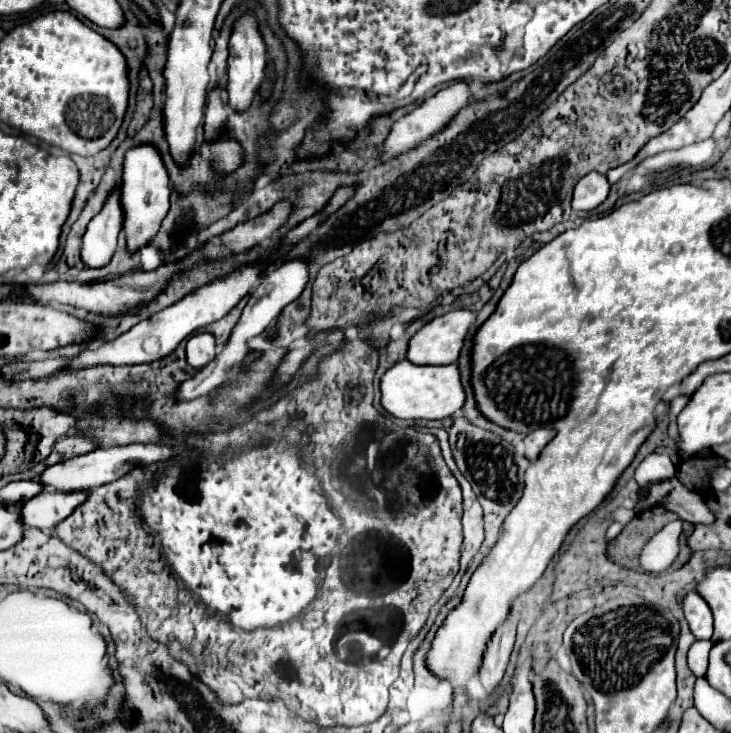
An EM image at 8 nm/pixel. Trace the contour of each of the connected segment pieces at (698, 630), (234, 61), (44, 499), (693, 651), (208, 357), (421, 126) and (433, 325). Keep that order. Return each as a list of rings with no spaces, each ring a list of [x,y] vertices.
[[[698,593],[684,597],[684,615],[696,639],[710,639],[714,633],[714,617],[708,603]]]
[[[252,13],[242,15],[236,25],[234,31],[230,35],[230,57],[228,57],[228,105],[236,111],[244,111],[250,107],[254,93],[258,89],[258,85],[264,79],[264,67],[266,67],[266,47],[264,41],[260,37],[258,31],[258,23],[256,17]]]
[[[42,491],[30,501],[26,501],[20,509],[22,525],[36,527],[40,531],[56,527],[60,521],[64,521],[74,507],[86,501],[86,491],[78,495],[62,495],[58,491]]]
[[[694,641],[694,645],[688,651],[688,667],[694,671],[694,675],[704,677],[708,669],[708,651],[712,649],[712,641]]]
[[[208,331],[192,335],[188,339],[188,345],[186,345],[186,355],[188,355],[188,363],[192,367],[204,367],[204,365],[208,365],[216,357],[214,335],[208,333]]]
[[[464,81],[452,83],[450,87],[438,91],[434,97],[426,99],[420,107],[416,107],[412,113],[408,113],[406,117],[398,119],[388,135],[388,139],[384,141],[384,153],[386,155],[402,155],[406,151],[410,151],[412,147],[416,147],[418,143],[422,143],[424,139],[428,139],[430,135],[438,133],[462,107],[468,105],[468,97],[470,97],[470,87]]]
[[[456,309],[426,323],[410,339],[408,361],[416,365],[456,363],[468,337],[468,329],[472,327],[474,321],[476,321],[474,311]]]

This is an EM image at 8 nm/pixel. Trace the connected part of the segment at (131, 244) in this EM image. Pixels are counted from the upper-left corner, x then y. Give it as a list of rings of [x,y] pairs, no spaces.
[[[144,143],[126,151],[120,195],[122,195],[122,207],[124,207],[124,227],[126,227],[128,249],[134,251],[148,245],[148,241],[154,237],[154,231],[158,231],[158,223],[166,217],[166,211],[170,207],[170,201],[168,201],[170,179],[156,145]]]

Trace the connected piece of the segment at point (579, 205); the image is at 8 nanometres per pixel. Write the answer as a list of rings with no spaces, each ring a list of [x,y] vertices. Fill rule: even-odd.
[[[588,173],[584,175],[576,187],[574,187],[574,197],[572,197],[572,209],[576,211],[590,211],[598,207],[610,191],[610,183],[606,175],[602,173]]]

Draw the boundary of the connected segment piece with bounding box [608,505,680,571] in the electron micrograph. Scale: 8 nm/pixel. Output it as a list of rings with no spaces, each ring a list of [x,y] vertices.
[[[652,507],[652,509],[646,509],[642,513],[638,513],[630,525],[626,525],[622,529],[622,533],[612,539],[608,543],[608,557],[626,567],[626,569],[634,569],[634,571],[640,571],[640,565],[638,565],[638,557],[640,557],[640,551],[642,547],[670,521],[676,521],[680,519],[676,513],[668,511],[666,507]]]

